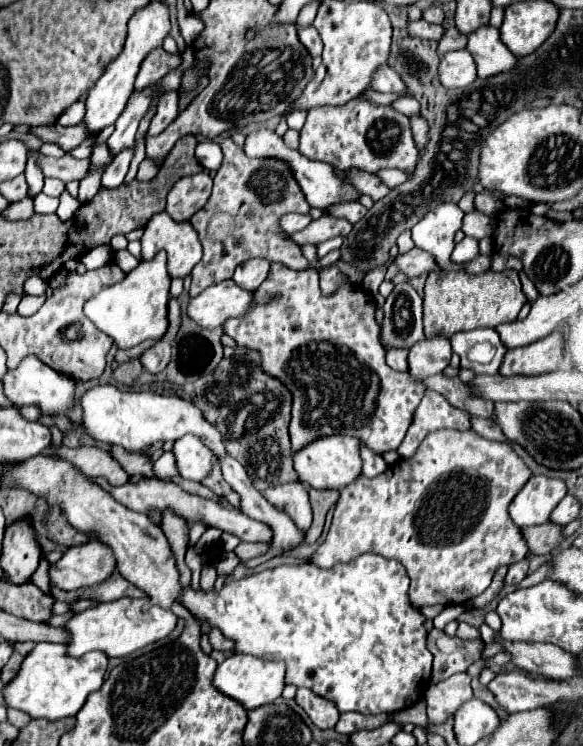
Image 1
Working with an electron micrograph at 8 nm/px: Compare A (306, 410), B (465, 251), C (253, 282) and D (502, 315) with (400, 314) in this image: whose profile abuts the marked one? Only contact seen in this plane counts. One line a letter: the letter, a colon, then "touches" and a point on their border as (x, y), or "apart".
A: touches (380, 340)
B: apart
C: apart
D: touches (421, 318)

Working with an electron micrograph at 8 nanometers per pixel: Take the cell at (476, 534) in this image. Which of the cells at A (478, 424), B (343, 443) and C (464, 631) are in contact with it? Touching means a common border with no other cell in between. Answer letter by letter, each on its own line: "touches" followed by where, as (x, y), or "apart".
A: touches (486, 437)
B: touches (349, 483)
C: apart

